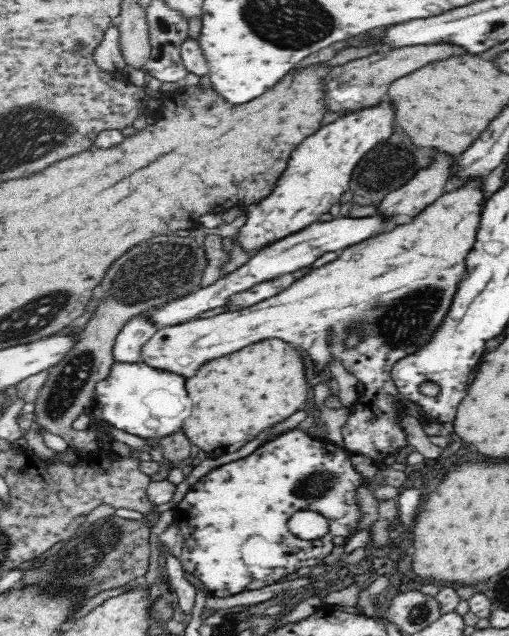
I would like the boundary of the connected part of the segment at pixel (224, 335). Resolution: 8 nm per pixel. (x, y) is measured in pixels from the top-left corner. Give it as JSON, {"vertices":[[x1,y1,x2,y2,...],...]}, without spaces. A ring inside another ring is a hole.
{"vertices":[[470,178,466,182,453,185,447,193,426,206,408,224,396,226,391,231,344,248,337,259,313,268,304,278,296,280,293,286,269,300,260,301,250,308,236,312,222,312,207,319,162,326,141,348,141,360,154,368,190,378,201,364,209,360,229,355,261,340,279,338,298,349,302,348,316,364,324,368,328,368,332,362,340,362,342,368,352,374,357,384,360,384,360,398,351,405,352,412,358,410,356,406,368,406,374,408,376,414,376,410,382,410,378,406,384,406,382,402,386,398,386,416,348,415,342,428,344,448,350,452,366,454,380,465,385,458,396,454,407,444,407,435,400,423,400,418,406,415,403,410,405,398,392,380,393,366,398,360,424,348,434,338,434,332,444,324,452,308,460,287,459,282,466,274,466,258,476,244,476,234,480,229,482,210,486,204,483,190,486,178],[350,334,355,334,359,340,351,347,346,343]]}

